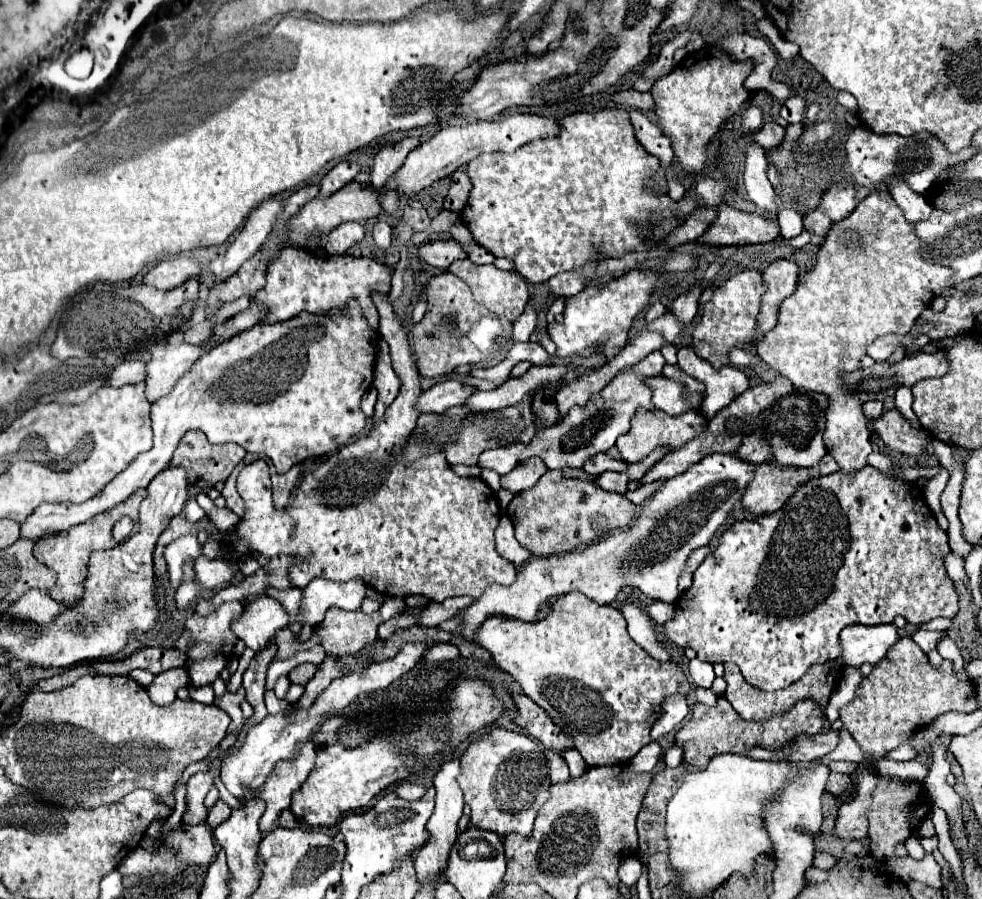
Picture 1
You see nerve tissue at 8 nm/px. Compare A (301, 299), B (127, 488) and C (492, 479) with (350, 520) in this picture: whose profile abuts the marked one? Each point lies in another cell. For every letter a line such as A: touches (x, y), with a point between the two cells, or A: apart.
A: touches (376, 308)
B: touches (347, 443)
C: touches (487, 485)

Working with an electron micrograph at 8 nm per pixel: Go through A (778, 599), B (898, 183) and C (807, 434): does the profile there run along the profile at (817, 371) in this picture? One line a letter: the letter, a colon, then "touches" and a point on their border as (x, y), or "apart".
A: touches (854, 472)
B: touches (899, 208)
C: touches (818, 393)

